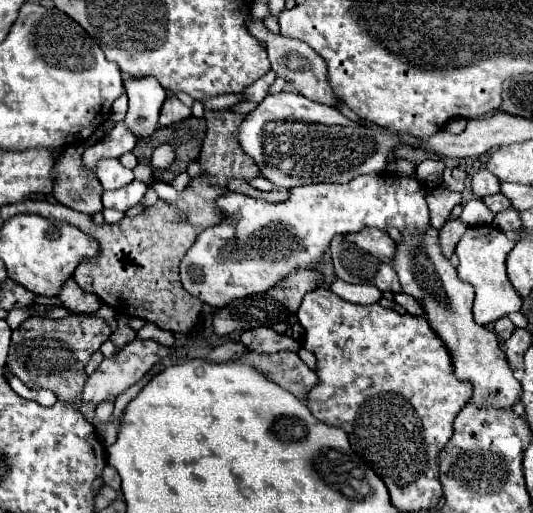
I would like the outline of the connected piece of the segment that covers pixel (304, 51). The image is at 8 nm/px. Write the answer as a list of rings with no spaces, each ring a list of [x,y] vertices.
[[[269,33],[269,37],[261,39],[267,39],[264,43],[267,45],[267,53],[269,53],[269,59],[273,63],[273,71],[277,73],[277,77],[289,81],[301,95],[305,95],[311,101],[325,103],[329,107],[339,105],[337,95],[333,93],[333,89],[329,89],[327,65],[325,65],[325,59],[321,55],[317,55],[307,43],[301,43],[297,39],[291,39],[291,37],[283,37],[281,34],[273,33]]]

